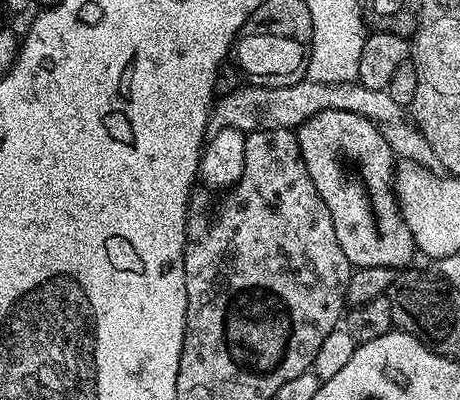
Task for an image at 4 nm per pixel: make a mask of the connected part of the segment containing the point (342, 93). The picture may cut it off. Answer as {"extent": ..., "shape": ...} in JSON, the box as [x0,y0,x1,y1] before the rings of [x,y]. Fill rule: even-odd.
{"extent":[206,79,400,134],"shape":[[[303,79],[295,84],[287,82],[284,86],[264,86],[250,84],[239,86],[227,96],[218,96],[214,107],[210,109],[210,121],[206,126],[207,133],[235,128],[247,134],[260,130],[280,130],[289,128],[297,130],[312,114],[324,110],[348,110],[352,114],[360,114],[364,118],[379,122],[392,123],[399,119],[400,105],[392,102],[392,98],[384,90],[368,90],[368,86],[357,82],[336,82],[321,84]]]}

